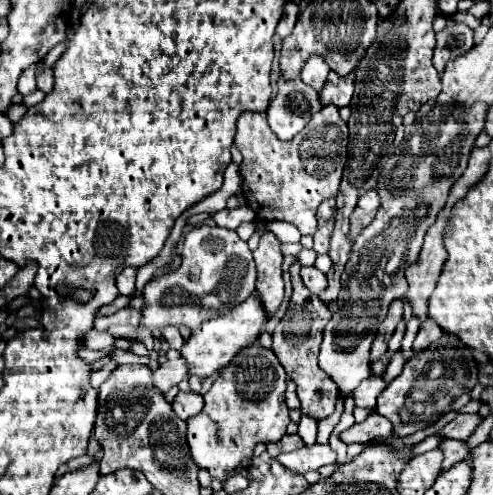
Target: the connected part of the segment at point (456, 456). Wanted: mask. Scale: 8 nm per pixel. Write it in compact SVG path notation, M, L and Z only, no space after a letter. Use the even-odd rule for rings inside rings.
M443 439L443 443L439 445L439 449L443 449L445 453L445 465L443 469L449 469L453 463L469 459L471 455L471 447L467 445L467 441L457 441L457 439Z

